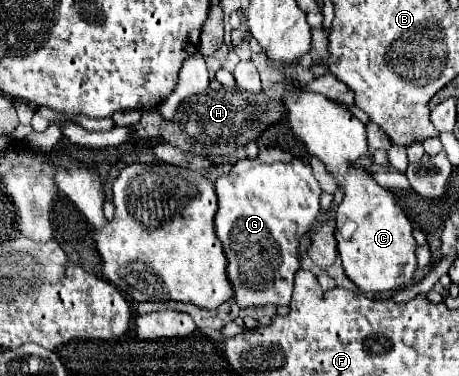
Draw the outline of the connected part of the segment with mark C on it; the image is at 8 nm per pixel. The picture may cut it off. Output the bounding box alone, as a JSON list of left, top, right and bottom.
[284,79,418,293]

